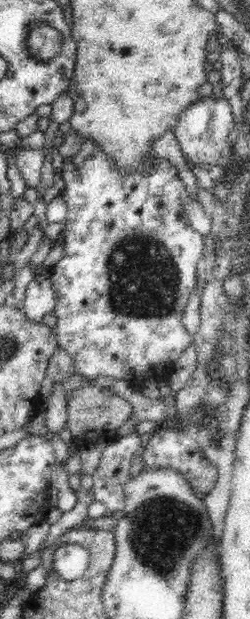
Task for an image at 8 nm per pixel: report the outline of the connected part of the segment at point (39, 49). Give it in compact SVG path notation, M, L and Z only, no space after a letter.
M47 23L30 24L27 37L29 52L37 58L53 58L63 41L61 32Z

